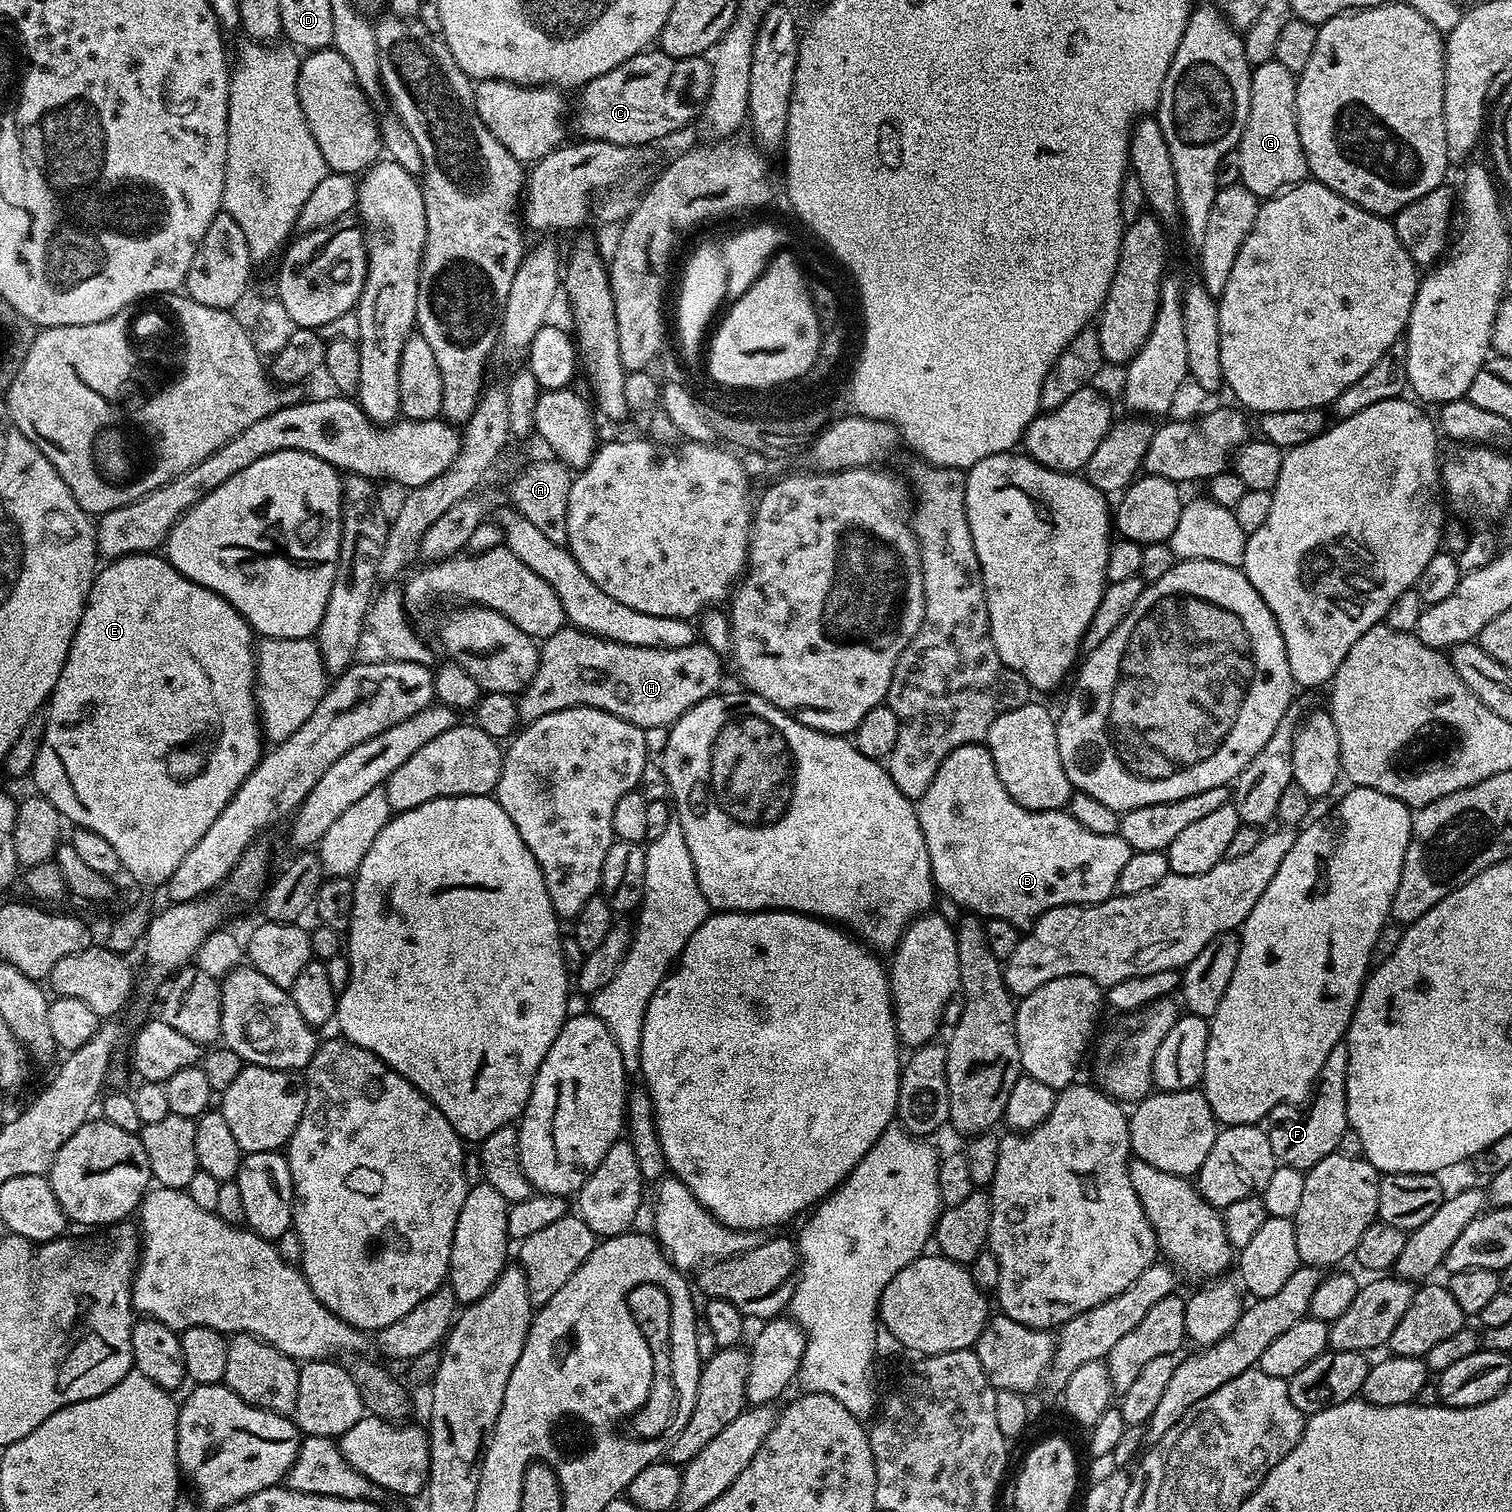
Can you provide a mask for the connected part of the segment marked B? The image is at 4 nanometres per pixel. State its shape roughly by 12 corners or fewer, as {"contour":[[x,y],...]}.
{"contour":[[983,743],[915,801],[941,897],[1031,929],[1101,904],[1132,857],[1028,812]]}

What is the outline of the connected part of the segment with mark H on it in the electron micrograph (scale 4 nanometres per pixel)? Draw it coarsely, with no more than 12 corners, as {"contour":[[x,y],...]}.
{"contour":[[565,626],[518,696],[524,722],[597,708],[664,730],[717,695],[703,642],[643,648]]}

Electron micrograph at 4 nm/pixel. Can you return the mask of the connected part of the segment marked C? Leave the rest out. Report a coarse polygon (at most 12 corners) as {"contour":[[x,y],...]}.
{"contour":[[645,50],[580,90],[580,136],[645,147],[703,105],[712,65]]}

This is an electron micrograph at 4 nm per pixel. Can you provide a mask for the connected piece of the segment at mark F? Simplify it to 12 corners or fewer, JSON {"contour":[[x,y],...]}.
{"contour":[[1341,1042],[1303,1106],[1266,1121],[1277,1161],[1307,1170],[1331,1156],[1348,1127]]}

